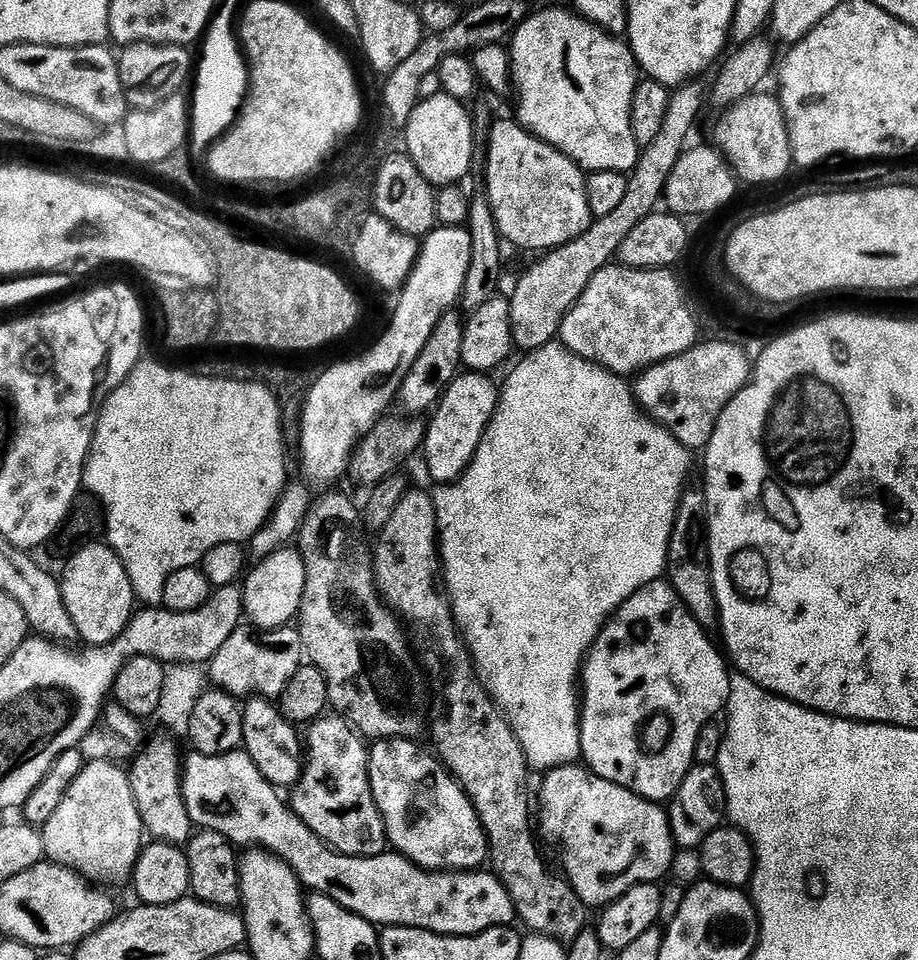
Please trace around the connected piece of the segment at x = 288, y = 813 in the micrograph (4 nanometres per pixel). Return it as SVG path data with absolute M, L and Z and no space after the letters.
M235 750L233 752L223 753L221 756L203 756L198 752L193 751L188 760L185 759L182 764L182 775L180 777L180 793L184 796L186 802L186 810L190 814L193 825L197 829L207 830L209 832L217 832L233 845L240 846L240 844L248 844L244 846L251 846L256 850L267 850L276 856L279 860L285 860L292 868L293 874L300 879L301 885L309 893L317 892L326 898L330 898L334 902L341 904L346 910L350 910L354 914L358 914L362 918L366 918L371 924L377 926L387 926L393 928L394 926L406 926L407 928L421 928L422 930L430 930L437 932L439 936L476 936L480 932L485 932L491 928L503 928L511 925L517 919L516 907L510 898L510 894L502 886L499 876L493 874L488 870L469 870L466 872L458 872L455 870L441 870L439 872L429 872L426 868L419 868L418 865L413 864L411 860L406 859L399 854L385 854L383 856L344 856L340 852L336 852L328 847L324 841L317 838L312 833L300 818L298 814L293 812L291 807L286 803L281 793L276 786L270 783L266 777L258 770L258 766L254 766L254 762L248 756L247 751Z

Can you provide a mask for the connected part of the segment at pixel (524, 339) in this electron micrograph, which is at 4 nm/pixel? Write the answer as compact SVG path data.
M689 82L672 92L670 106L666 110L666 118L662 122L662 131L650 146L642 149L638 162L632 167L628 176L628 185L626 186L626 198L615 210L610 210L610 214L597 216L593 219L591 226L585 230L578 238L574 238L569 244L563 244L560 248L551 249L547 254L541 255L540 260L533 266L529 272L524 273L520 281L516 284L516 289L510 295L510 318L512 319L512 342L517 349L521 348L521 353L527 354L533 352L535 348L541 348L547 344L553 343L559 337L560 327L566 318L566 314L578 302L582 290L619 253L622 242L626 242L626 234L642 222L642 218L652 215L661 207L664 199L664 187L678 162L678 158L689 147L688 135L692 132L692 127L696 124L696 119L700 116L700 107L706 104L706 92L699 88L699 83Z

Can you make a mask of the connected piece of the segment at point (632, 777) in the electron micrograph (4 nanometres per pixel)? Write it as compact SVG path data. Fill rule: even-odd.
M663 579L647 584L619 608L605 624L592 649L584 657L582 669L582 711L580 714L580 754L588 771L606 778L623 788L629 788L635 796L653 802L671 801L682 778L688 773L684 768L684 696L676 698L672 692L638 692L634 688L636 672L630 666L630 632L634 622L642 622L662 614L674 602L675 590Z

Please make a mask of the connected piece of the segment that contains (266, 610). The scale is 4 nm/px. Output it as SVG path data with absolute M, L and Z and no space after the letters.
M281 550L263 557L243 577L244 614L253 629L273 629L291 625L297 619L306 584L304 557L296 550Z

